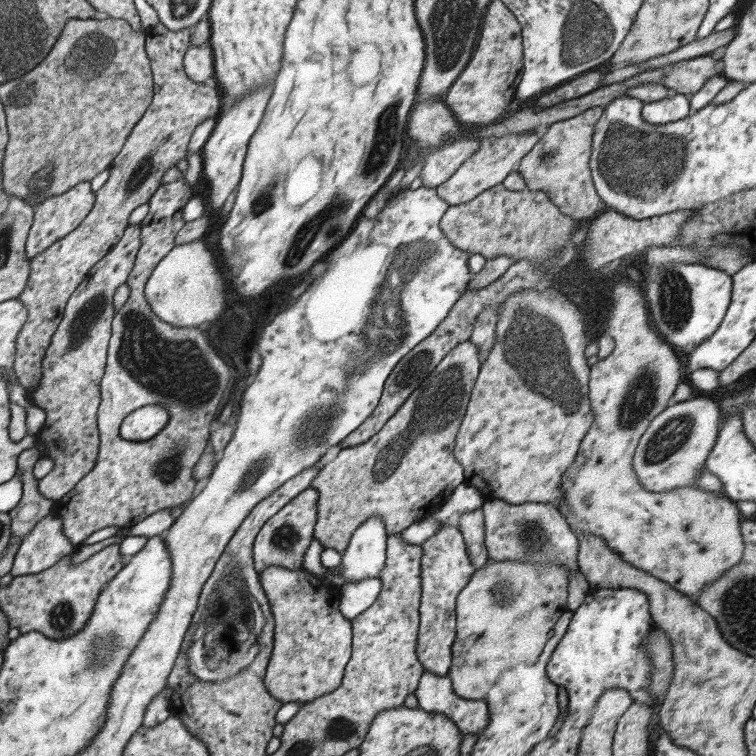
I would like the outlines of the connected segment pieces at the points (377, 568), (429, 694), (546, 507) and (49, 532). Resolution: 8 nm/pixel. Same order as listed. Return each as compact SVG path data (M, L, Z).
M372 516L364 520L356 528L352 538L349 540L346 550L341 554L341 563L338 574L344 578L343 586L352 582L378 581L378 576L386 564L387 534L384 522L380 516Z
M424 672L414 693L420 709L446 715L461 734L482 733L489 725L487 700L466 700L453 692L451 679Z
M492 500L483 503L485 526L485 545L489 558L502 560L524 560L527 564L542 565L543 562L556 562L570 570L578 572L577 554L579 540L570 529L566 517L558 508L548 503L510 504L504 500Z
M50 513L21 539L10 573L13 577L38 574L60 559L71 556L77 548L64 535L60 517Z

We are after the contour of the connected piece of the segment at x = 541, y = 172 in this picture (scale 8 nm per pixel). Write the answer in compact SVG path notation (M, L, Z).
M600 105L586 109L568 120L559 120L546 126L541 130L540 140L518 164L517 171L524 178L527 189L543 191L562 214L578 222L592 220L596 214L607 209L595 190L589 165L594 126L602 116L602 112L604 106Z

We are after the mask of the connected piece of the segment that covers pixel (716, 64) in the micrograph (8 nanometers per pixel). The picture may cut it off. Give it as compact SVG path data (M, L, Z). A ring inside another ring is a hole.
M722 50L675 63L660 83L675 94L693 95L708 79L721 73L721 53Z

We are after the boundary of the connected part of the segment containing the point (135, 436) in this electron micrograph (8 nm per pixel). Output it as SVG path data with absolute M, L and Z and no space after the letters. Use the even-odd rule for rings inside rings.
M146 405L133 410L120 425L120 436L124 440L144 441L154 438L170 420L166 408Z

